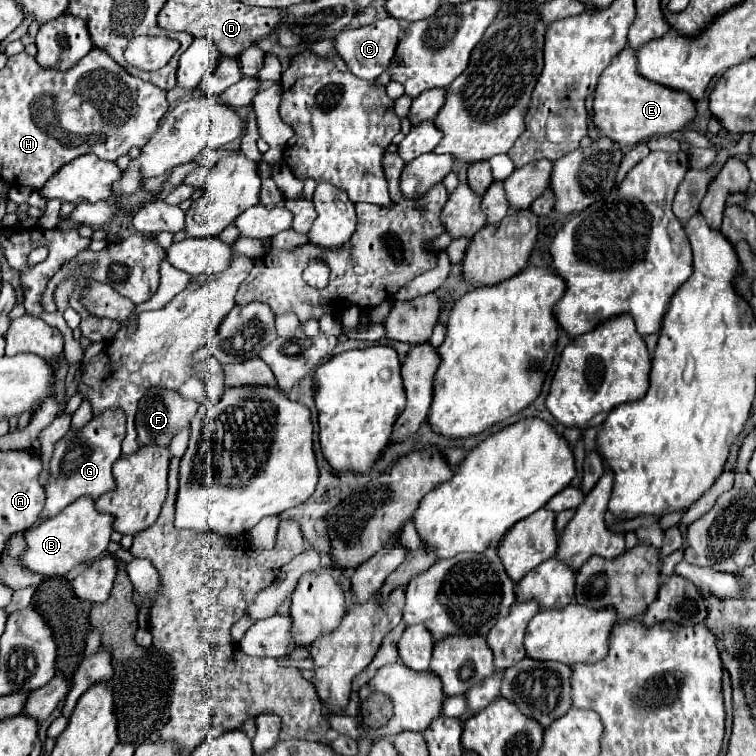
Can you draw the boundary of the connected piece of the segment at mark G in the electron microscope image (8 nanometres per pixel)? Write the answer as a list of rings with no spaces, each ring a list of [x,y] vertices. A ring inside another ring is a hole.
[[[105,410],[93,416],[81,430],[69,430],[57,444],[51,458],[51,480],[45,490],[47,500],[41,516],[57,516],[65,506],[81,496],[97,500],[101,494],[113,490],[111,466],[121,456],[121,442],[125,438],[125,414],[121,410]]]

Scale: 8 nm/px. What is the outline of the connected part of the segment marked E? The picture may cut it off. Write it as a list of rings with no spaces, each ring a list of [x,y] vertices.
[[[631,46],[621,50],[621,54],[617,54],[617,58],[613,58],[613,62],[601,74],[593,98],[593,110],[595,128],[621,146],[631,146],[645,138],[667,136],[671,132],[685,130],[697,114],[695,100],[687,92],[649,82],[639,74],[637,56]]]

